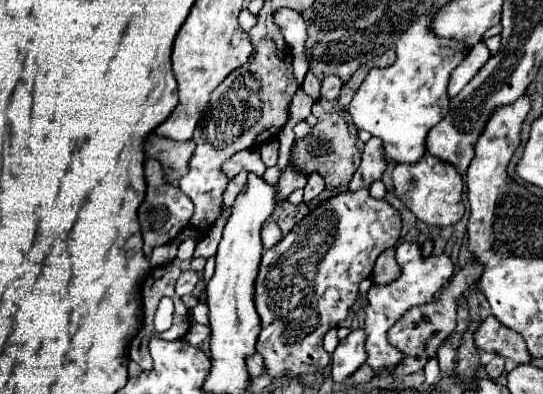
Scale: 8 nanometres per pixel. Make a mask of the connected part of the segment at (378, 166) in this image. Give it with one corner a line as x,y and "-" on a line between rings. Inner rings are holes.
371,138
365,148
363,148
363,158
361,164
353,176
353,180
349,182
349,190
363,190
369,188
371,182
379,180
383,170
387,168
387,164
381,158
381,140
379,138

